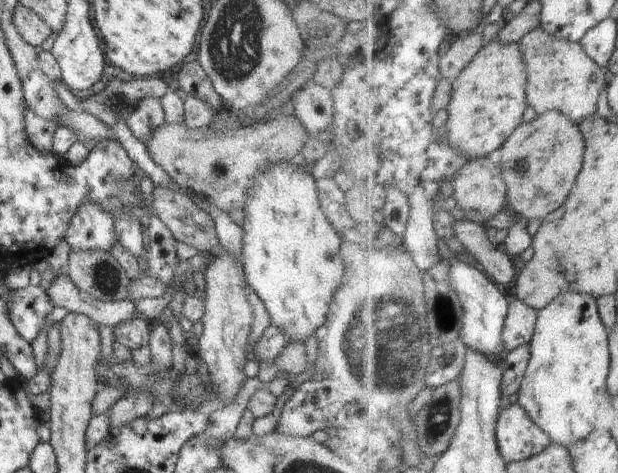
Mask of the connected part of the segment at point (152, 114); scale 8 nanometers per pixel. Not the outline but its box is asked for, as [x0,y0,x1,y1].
[125,97,165,145]

